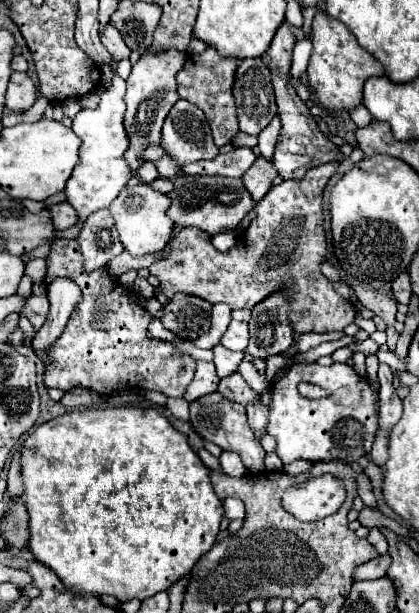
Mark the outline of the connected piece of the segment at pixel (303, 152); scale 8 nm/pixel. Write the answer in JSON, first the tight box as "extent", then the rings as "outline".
{"extent":[271,72,345,180],"outline":[[[271,72],[271,80],[273,80],[273,88],[275,88],[279,118],[281,118],[281,134],[279,134],[279,142],[277,142],[275,156],[273,156],[273,164],[279,172],[279,176],[283,176],[285,180],[287,178],[301,180],[307,174],[307,170],[311,170],[311,168],[317,168],[317,166],[329,164],[329,162],[343,162],[345,156],[339,152],[339,148],[329,138],[325,138],[321,134],[309,108],[297,96],[297,92],[291,84],[291,76],[281,76],[279,72]]]}

